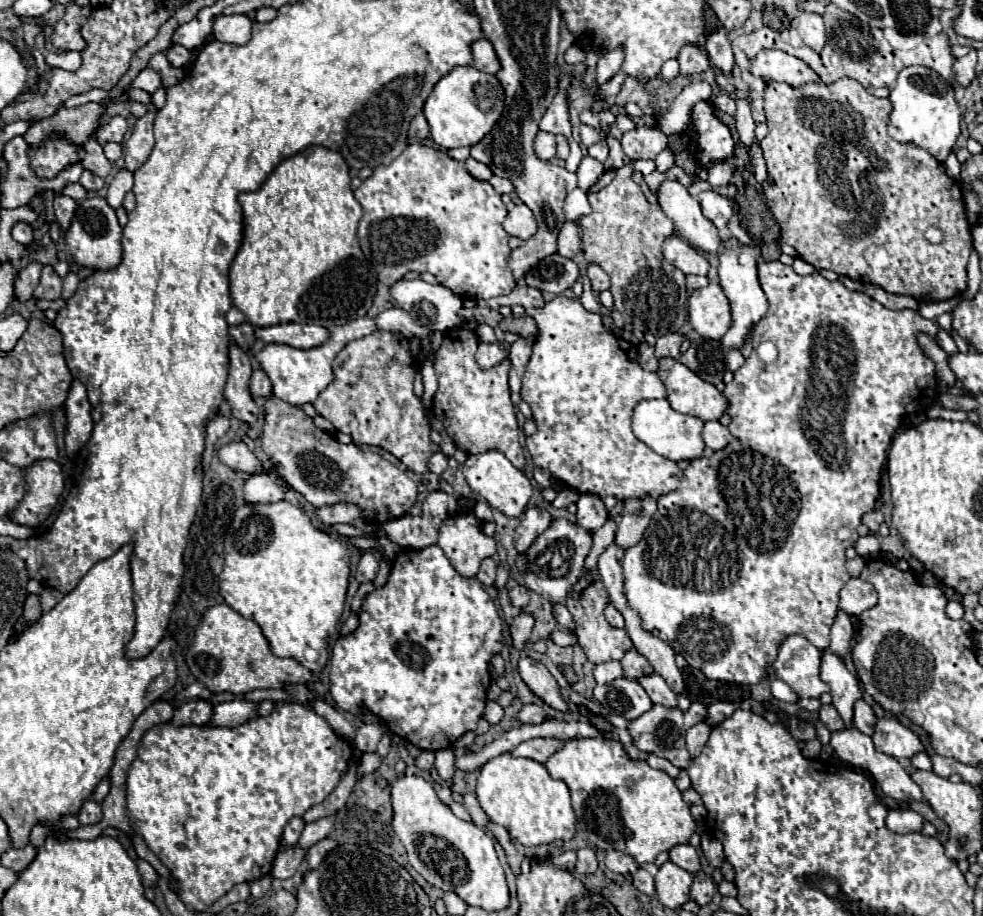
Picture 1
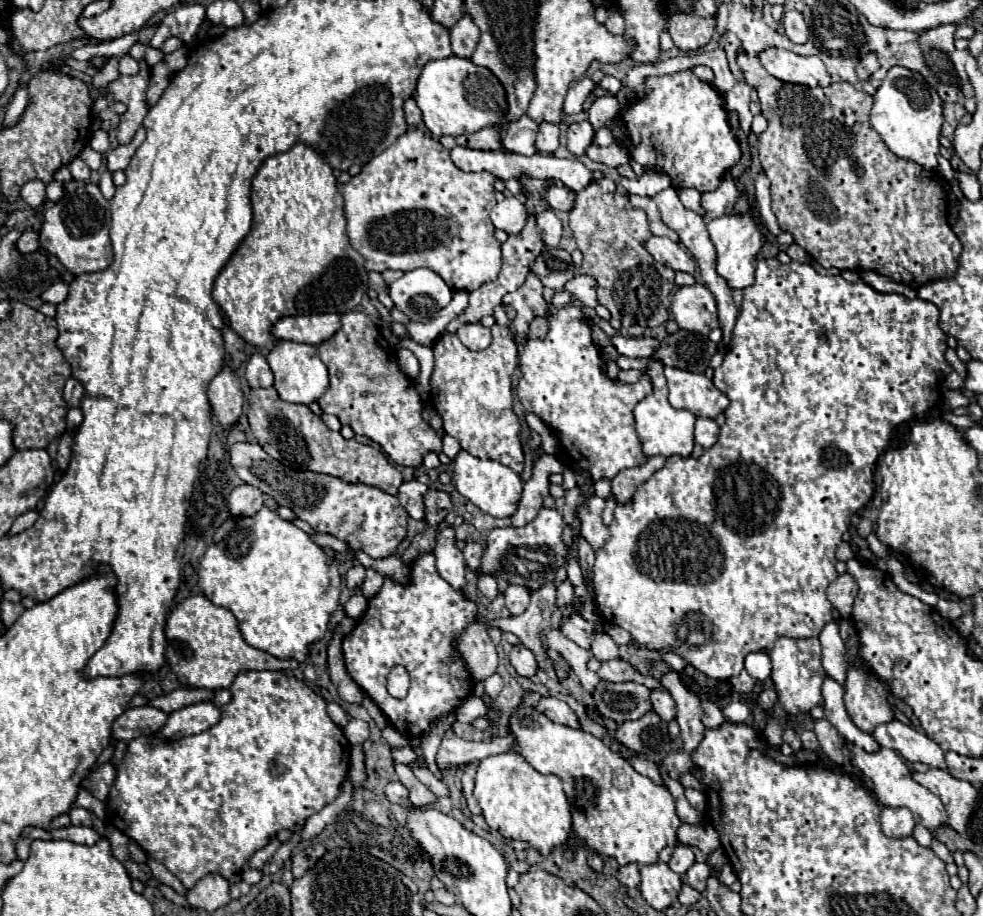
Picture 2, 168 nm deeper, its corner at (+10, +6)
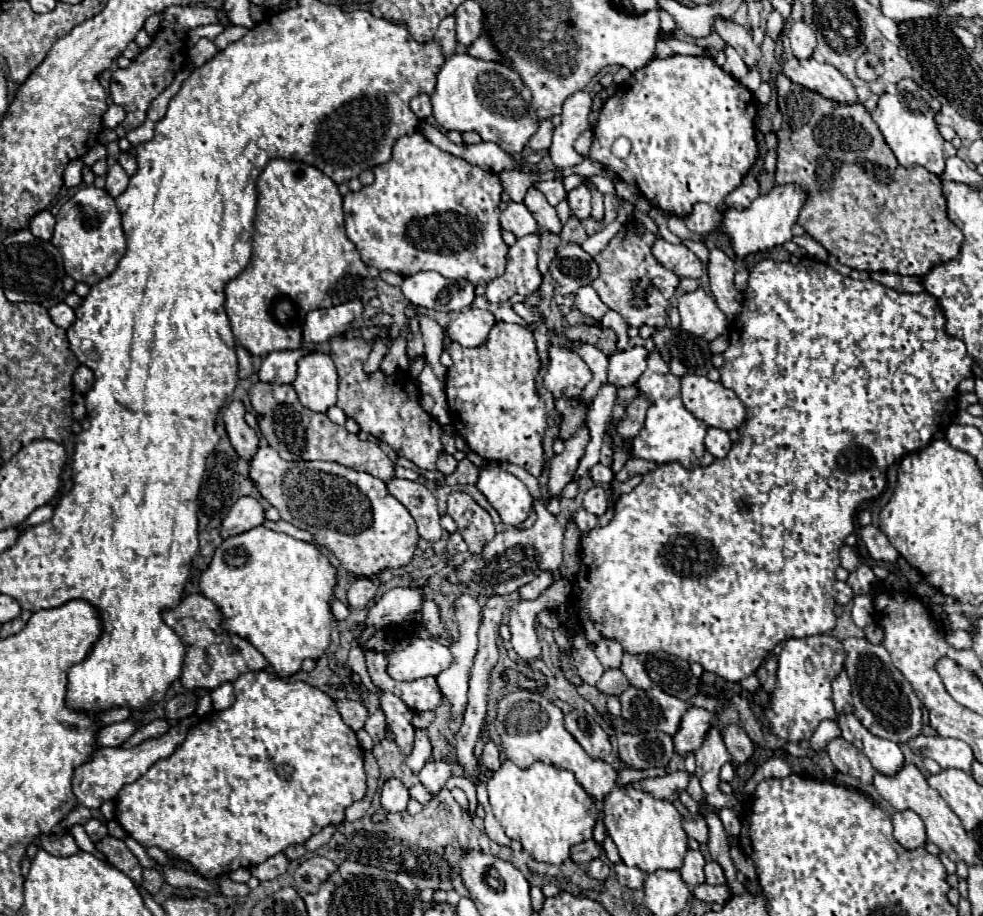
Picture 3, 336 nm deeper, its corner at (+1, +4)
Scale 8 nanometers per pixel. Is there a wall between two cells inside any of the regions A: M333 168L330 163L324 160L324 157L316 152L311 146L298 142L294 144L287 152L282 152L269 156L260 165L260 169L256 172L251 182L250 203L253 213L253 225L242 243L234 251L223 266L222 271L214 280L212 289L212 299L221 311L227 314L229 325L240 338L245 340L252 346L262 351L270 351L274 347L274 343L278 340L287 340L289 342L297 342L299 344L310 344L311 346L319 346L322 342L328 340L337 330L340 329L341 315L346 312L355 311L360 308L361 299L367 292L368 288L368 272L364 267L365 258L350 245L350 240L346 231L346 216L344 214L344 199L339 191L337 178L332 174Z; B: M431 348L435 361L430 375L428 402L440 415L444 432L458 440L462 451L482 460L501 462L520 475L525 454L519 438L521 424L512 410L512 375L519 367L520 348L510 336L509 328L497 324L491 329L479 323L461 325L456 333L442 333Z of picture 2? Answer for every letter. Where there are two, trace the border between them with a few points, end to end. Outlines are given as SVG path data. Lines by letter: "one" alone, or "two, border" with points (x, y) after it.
A: two, border (340, 315), (338, 313), (325, 312), (280, 317), (270, 327), (271, 335), (277, 340)
B: two, border (491, 329), (491, 341), (488, 347), (479, 350), (469, 349), (455, 333)

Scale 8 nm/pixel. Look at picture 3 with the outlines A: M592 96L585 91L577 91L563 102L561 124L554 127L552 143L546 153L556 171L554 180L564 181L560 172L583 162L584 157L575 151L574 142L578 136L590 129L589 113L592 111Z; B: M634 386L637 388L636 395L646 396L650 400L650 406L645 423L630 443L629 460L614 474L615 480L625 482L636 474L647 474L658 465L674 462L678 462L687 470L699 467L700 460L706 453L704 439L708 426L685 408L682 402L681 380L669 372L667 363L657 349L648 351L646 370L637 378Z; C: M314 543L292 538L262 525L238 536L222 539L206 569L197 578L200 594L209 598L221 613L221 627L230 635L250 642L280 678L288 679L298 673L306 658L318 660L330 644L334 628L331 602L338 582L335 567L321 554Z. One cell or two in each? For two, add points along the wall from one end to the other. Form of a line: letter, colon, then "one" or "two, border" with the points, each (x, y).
A: one
B: two, border (630, 457), (641, 457), (645, 460), (653, 461), (657, 465)
C: one

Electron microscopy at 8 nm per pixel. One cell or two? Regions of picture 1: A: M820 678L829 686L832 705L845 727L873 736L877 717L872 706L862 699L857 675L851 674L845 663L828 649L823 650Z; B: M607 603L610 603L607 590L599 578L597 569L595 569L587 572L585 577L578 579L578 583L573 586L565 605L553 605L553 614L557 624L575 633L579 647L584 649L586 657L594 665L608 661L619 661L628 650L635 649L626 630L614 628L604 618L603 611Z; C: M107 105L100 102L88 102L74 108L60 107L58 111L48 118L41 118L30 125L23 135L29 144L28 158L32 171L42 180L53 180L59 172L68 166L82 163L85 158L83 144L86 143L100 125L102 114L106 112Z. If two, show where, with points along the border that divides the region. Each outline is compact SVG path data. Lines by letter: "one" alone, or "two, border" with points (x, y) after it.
A: two, border (861, 699), (858, 699), (852, 706), (853, 726)
B: two, border (565, 604), (573, 618), (575, 632)
C: two, border (82, 146), (74, 143), (62, 133), (53, 132), (37, 145), (29, 147)

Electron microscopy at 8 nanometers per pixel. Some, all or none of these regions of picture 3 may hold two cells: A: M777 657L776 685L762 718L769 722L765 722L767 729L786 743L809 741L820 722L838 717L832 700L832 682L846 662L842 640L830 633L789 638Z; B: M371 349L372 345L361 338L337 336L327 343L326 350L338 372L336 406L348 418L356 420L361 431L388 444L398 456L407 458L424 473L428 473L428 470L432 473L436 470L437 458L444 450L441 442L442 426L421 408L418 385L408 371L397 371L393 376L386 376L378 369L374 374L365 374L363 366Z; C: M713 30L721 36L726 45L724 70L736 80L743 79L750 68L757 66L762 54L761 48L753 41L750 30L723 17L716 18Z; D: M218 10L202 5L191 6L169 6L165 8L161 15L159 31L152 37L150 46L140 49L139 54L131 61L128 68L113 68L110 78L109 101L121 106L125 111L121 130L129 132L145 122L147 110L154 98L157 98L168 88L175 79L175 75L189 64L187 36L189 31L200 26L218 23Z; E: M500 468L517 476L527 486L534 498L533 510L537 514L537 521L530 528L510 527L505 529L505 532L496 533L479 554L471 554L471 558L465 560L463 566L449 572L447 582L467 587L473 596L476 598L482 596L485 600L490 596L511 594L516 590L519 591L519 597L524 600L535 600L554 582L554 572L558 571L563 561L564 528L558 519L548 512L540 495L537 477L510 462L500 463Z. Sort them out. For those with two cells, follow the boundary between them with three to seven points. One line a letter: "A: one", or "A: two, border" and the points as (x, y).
A: one
B: one
C: two, border (726, 45), (730, 45), (749, 68)
D: one
E: two, border (553, 573), (541, 571), (519, 590)

